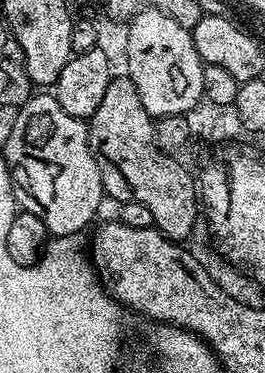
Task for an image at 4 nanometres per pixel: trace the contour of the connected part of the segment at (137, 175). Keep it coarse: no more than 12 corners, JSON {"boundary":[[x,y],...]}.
{"boundary":[[114,76],[87,118],[89,144],[151,210],[188,242],[199,189],[157,148],[135,83]]}

